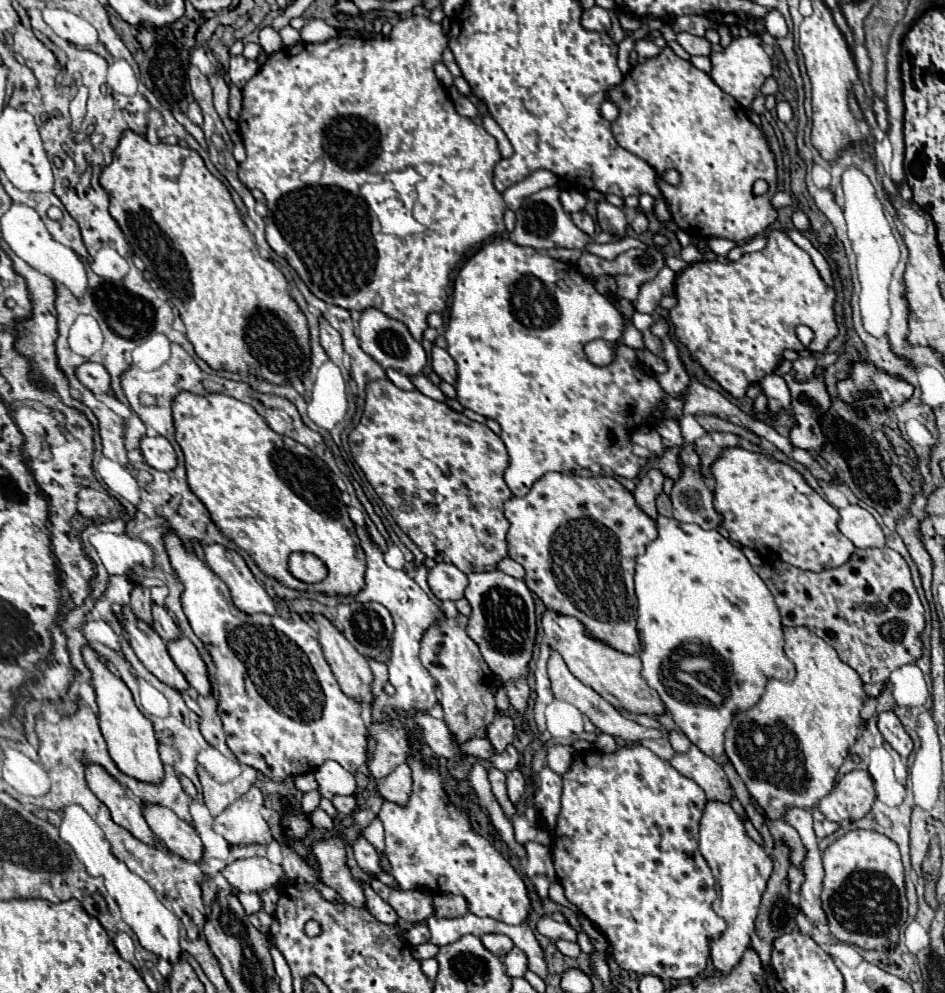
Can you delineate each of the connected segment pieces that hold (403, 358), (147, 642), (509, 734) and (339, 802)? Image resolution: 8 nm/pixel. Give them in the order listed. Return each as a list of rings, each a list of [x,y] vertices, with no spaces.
[[[368,307],[368,309],[362,311],[362,317],[360,317],[360,323],[358,323],[358,325],[360,325],[360,333],[358,333],[360,347],[362,347],[374,361],[378,361],[384,369],[386,369],[386,367],[392,367],[392,369],[400,371],[402,375],[408,375],[410,381],[412,381],[412,385],[414,385],[420,393],[424,393],[426,397],[436,399],[436,401],[444,401],[444,393],[442,393],[426,375],[420,373],[420,371],[424,369],[424,365],[426,365],[426,351],[424,351],[424,347],[410,335],[408,327],[406,327],[402,321],[388,317],[388,315],[382,313],[380,309]]]
[[[124,611],[122,617],[122,627],[128,633],[128,643],[134,649],[136,657],[144,663],[144,667],[156,675],[160,681],[166,685],[184,691],[188,687],[188,681],[184,675],[176,669],[172,657],[168,657],[166,643],[160,639],[160,635],[152,629],[152,625],[140,621],[136,615],[130,611]]]
[[[498,715],[490,725],[488,725],[488,737],[490,743],[494,745],[496,751],[504,751],[506,745],[512,743],[514,739],[514,721],[508,715]]]
[[[336,795],[336,797],[332,797],[332,805],[336,807],[338,813],[350,815],[356,809],[356,799],[354,797],[344,797],[344,795]]]

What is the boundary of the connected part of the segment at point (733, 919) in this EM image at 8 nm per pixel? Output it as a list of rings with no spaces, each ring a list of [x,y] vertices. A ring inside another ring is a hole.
[[[706,801],[704,805],[700,819],[700,851],[718,881],[718,897],[712,903],[712,909],[728,925],[724,935],[718,941],[710,943],[710,955],[718,971],[730,973],[732,967],[740,963],[742,953],[750,945],[750,935],[754,933],[760,899],[766,889],[768,877],[772,875],[772,859],[764,853],[762,845],[748,837],[744,823],[732,809],[732,805],[722,801]]]

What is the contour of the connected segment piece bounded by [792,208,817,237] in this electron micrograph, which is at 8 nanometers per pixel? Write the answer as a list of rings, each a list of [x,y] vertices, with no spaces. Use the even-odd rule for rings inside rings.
[[[796,209],[792,215],[792,222],[799,231],[808,230],[817,237],[815,231],[812,229],[807,215],[801,209]]]

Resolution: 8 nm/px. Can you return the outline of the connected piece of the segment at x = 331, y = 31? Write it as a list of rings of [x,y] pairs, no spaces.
[[[308,19],[304,23],[304,27],[300,29],[300,37],[304,43],[324,43],[336,35],[338,35],[338,31],[330,25],[326,25],[322,19]]]

